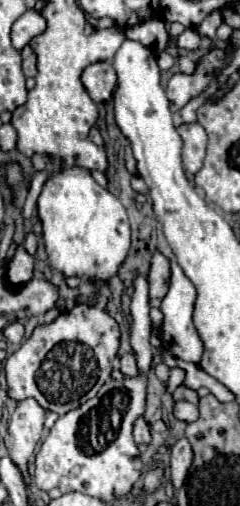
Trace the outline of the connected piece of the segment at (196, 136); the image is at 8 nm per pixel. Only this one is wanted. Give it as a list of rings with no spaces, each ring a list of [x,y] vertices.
[[[183,124],[179,128],[179,136],[183,138],[183,168],[191,174],[197,174],[203,166],[205,148],[207,148],[207,134],[201,124]]]

